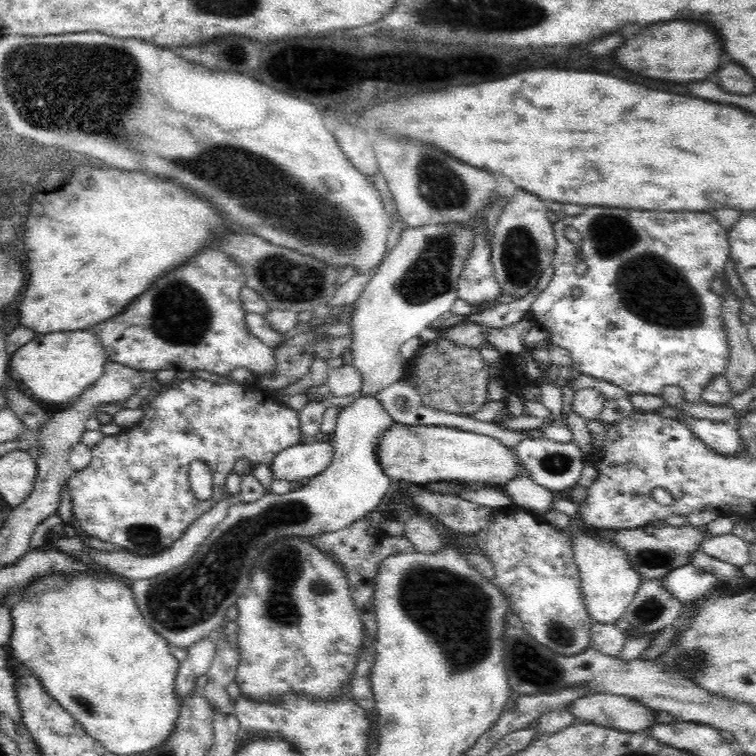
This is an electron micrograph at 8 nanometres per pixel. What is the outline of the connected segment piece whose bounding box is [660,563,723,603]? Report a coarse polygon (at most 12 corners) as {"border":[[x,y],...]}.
{"border":[[692,563],[660,579],[683,603],[702,599],[723,582]]}

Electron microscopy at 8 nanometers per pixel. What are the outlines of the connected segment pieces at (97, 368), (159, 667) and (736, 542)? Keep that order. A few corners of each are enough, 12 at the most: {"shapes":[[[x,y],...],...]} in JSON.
{"shapes":[[[92,330],[35,337],[10,373],[55,408],[109,361]],[[110,574],[34,580],[9,652],[107,752],[176,728],[180,662]],[[728,533],[704,539],[699,549],[741,567],[751,561],[750,545]]]}

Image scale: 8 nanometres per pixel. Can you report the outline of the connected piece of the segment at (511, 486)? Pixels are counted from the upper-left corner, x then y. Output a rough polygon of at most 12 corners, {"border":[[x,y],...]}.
{"border":[[527,474],[510,480],[504,491],[513,505],[538,516],[550,511],[554,491]]}

